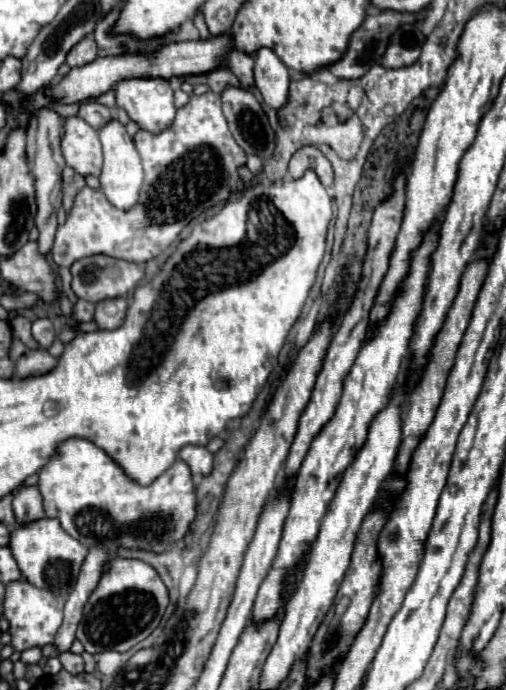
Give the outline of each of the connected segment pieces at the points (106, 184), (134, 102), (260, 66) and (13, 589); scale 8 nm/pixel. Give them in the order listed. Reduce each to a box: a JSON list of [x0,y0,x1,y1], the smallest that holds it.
[[101,119,143,211],[115,79,175,131],[255,49,289,109],[3,579,65,651]]

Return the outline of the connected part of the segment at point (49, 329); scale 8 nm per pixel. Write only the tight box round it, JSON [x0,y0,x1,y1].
[31,319,55,349]

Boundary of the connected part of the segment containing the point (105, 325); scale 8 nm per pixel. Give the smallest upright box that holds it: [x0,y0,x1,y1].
[95,297,127,329]

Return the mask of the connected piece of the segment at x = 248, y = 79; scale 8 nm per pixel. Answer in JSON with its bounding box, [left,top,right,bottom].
[227,51,253,89]

